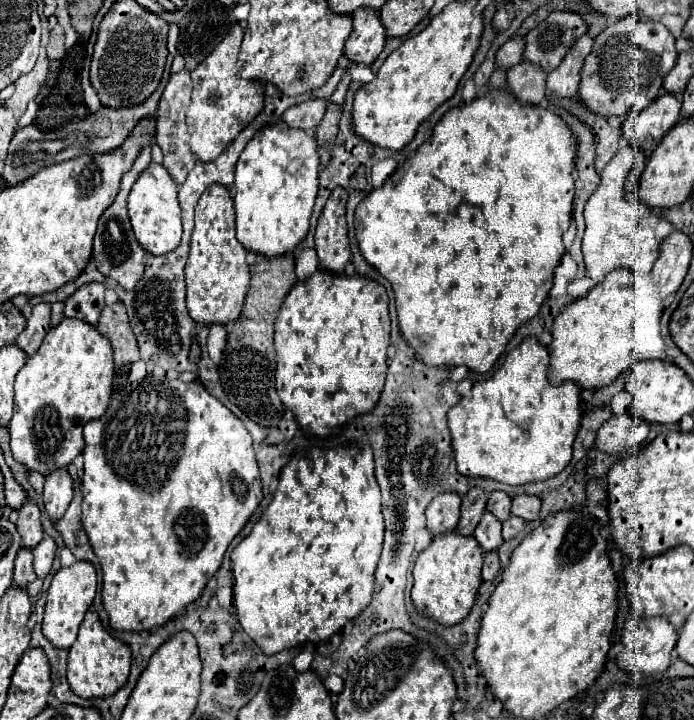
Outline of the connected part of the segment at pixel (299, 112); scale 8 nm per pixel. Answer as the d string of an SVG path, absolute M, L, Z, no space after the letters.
M324 99L304 101L304 103L294 105L288 111L284 111L282 121L292 129L304 129L304 131L316 129L318 123L322 121L324 113L326 113L326 105L328 103Z

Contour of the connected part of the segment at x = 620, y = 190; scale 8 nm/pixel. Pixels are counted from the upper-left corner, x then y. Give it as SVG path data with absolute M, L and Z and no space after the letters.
M622 145L616 157L604 167L600 185L584 207L586 233L582 241L582 253L586 259L586 273L594 281L594 285L602 283L610 271L620 267L628 267L636 275L648 273L658 259L660 243L674 231L672 225L654 215L650 207L626 197L624 179L636 159L642 159L642 155L630 145Z

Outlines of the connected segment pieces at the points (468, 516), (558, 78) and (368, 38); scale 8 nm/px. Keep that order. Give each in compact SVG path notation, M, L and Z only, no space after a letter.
M474 487L472 491L468 491L462 497L462 515L460 515L460 523L456 527L456 533L466 535L466 537L474 535L474 529L484 515L486 499L488 499L488 495L478 487Z
M584 35L580 37L572 51L564 57L564 61L560 63L560 67L552 73L548 73L546 77L546 93L548 95L554 95L554 97L574 97L578 93L578 83L580 83L580 69L584 65L584 59L586 55L590 53L592 49L592 37Z
M356 9L352 13L354 29L346 39L344 53L350 61L372 65L374 59L382 53L386 43L386 31L378 19L378 13L372 9Z

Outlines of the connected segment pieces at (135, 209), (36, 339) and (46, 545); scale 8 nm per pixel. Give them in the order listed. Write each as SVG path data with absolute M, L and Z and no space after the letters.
M150 163L150 167L138 177L130 195L128 195L128 215L140 245L152 255L164 255L174 251L180 245L182 223L180 223L180 205L178 205L178 185L170 179L164 165Z
M38 303L32 309L32 317L28 319L24 331L16 337L14 345L18 345L28 357L36 353L36 349L42 345L44 335L50 329L50 305L48 303Z
M44 537L42 543L32 549L32 555L34 555L34 573L40 579L44 579L50 573L50 567L52 567L54 555L56 555L56 543L54 543L54 539Z

